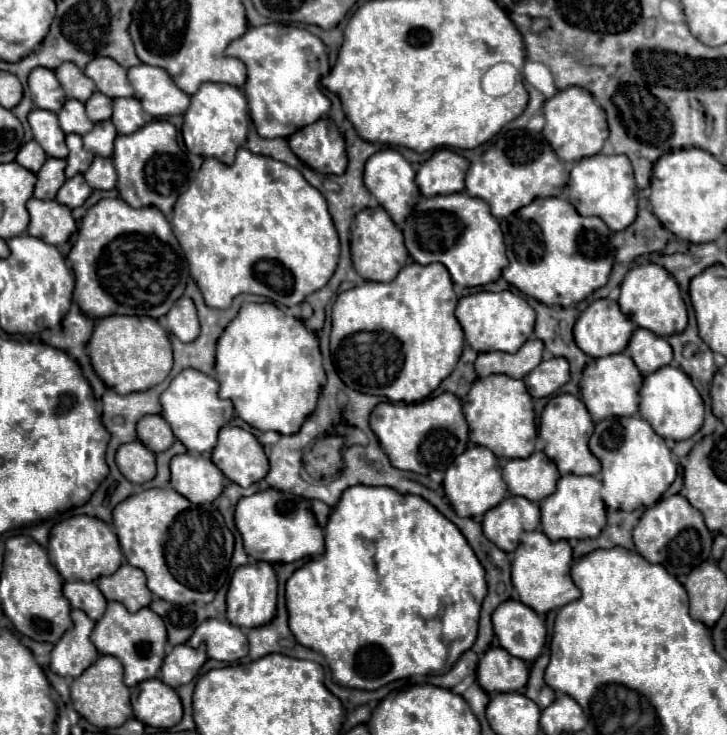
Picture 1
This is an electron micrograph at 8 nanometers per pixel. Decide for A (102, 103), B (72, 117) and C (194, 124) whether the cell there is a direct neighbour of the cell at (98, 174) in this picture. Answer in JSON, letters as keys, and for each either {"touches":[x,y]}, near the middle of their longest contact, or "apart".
{"A":"apart","B":"apart","C":"apart"}

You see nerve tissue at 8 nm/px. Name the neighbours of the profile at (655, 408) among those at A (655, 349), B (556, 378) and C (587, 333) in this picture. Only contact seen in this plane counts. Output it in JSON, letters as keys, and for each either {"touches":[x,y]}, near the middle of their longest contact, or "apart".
{"A":{"touches":[658,368]},"B":"apart","C":"apart"}

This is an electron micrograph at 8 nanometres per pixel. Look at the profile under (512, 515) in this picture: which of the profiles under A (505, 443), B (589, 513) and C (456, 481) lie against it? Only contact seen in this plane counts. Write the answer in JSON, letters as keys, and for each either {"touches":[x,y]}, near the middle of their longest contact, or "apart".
{"A":"apart","B":{"touches":[539,516]},"C":{"touches":[494,507]}}

